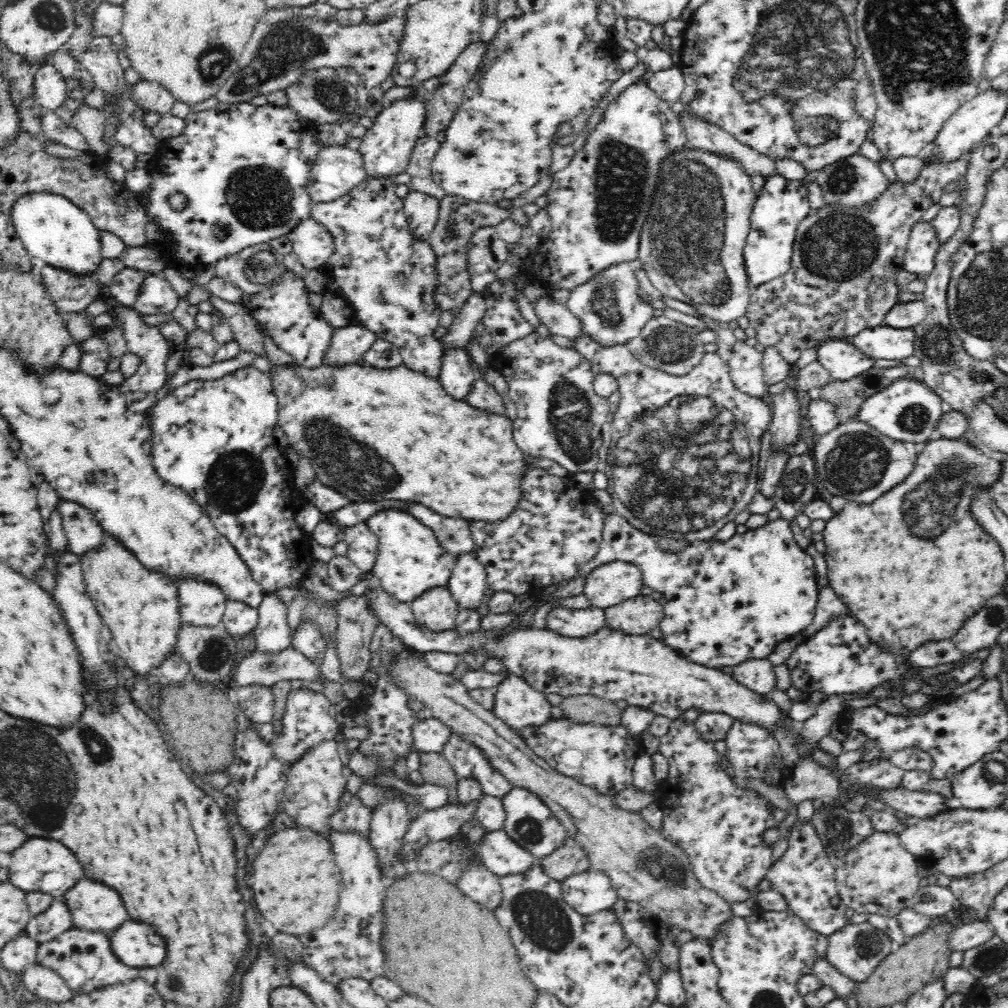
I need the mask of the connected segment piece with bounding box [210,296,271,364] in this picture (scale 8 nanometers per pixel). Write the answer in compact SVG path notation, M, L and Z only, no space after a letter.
M212 296L210 302L225 316L224 320L232 328L233 338L240 345L240 349L257 357L266 358L271 364L262 331L257 327L255 318L249 313L247 307L242 303L226 302L216 296Z

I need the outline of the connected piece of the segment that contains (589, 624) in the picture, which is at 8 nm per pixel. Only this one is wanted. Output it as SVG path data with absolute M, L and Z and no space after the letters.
M588 607L580 610L552 608L548 614L548 630L560 636L583 638L605 627L605 610Z

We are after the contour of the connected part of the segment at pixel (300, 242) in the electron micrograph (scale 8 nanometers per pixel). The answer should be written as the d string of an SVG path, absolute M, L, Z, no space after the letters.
M312 217L302 220L288 235L294 245L294 254L306 269L325 265L335 250L334 235Z

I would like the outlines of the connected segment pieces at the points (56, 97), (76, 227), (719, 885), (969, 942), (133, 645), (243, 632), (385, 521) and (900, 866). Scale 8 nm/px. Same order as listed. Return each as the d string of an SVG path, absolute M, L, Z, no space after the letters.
M42 64L34 76L35 97L44 110L54 111L68 95L67 84L53 64Z
M33 192L23 195L13 206L11 219L17 235L23 242L30 256L44 260L46 265L80 277L97 276L102 264L100 232L93 225L92 219L65 197L48 192Z
M681 718L674 720L670 726L670 732L668 732L666 736L662 736L660 738L659 753L662 754L669 763L670 778L667 778L668 784L670 784L672 788L676 788L674 792L678 792L678 796L680 796L680 798L678 798L678 806L680 806L680 808L674 808L674 806L670 806L670 808L662 808L663 824L660 828L662 834L666 837L666 839L670 839L670 841L680 845L680 847L688 853L688 859L692 861L694 874L696 875L696 878L698 878L698 881L705 886L705 888L716 892L718 896L722 899L726 899L729 903L734 903L736 901L740 902L749 899L750 897L754 897L757 892L755 889L756 884L767 876L767 872L773 866L772 848L768 848L766 844L763 844L762 834L765 828L779 826L780 821L778 813L775 812L773 806L766 801L766 799L760 797L760 795L754 792L746 791L746 788L738 789L738 787L736 787L735 782L732 781L732 779L730 779L730 777L728 777L722 769L720 769L718 761L721 756L714 751L714 744L712 742L701 740L693 723L685 725Z
M970 920L961 921L959 925L954 925L950 932L948 944L952 950L970 950L976 946L982 946L984 942L997 936L994 927L986 921Z
M107 533L104 544L98 550L82 555L80 562L85 589L120 646L120 659L138 676L146 678L177 648L183 623L179 616L176 583L162 574L142 568L140 562Z
M226 600L225 614L222 617L222 625L226 633L234 639L242 639L251 634L257 628L258 610L243 602Z
M394 510L376 512L376 516L368 518L366 523L380 540L371 573L374 581L388 594L400 602L410 603L432 588L447 586L457 559L444 552L439 541L434 538L435 533L431 528L422 526L416 518L412 518L406 512Z
M872 831L864 837L854 848L847 850L842 857L831 858L834 869L834 880L838 890L838 897L847 908L855 914L878 914L895 917L903 908L913 908L916 904L916 894L920 892L920 877L916 869L920 862L900 841L899 832Z

